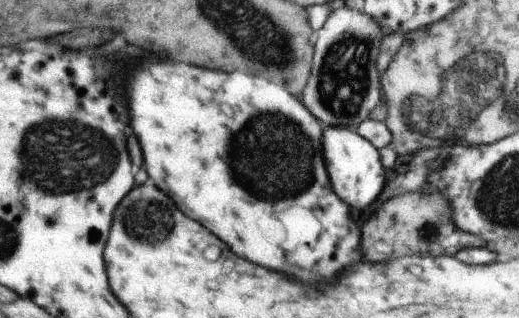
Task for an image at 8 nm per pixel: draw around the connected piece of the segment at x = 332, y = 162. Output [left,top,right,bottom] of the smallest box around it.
[323,126,384,209]

